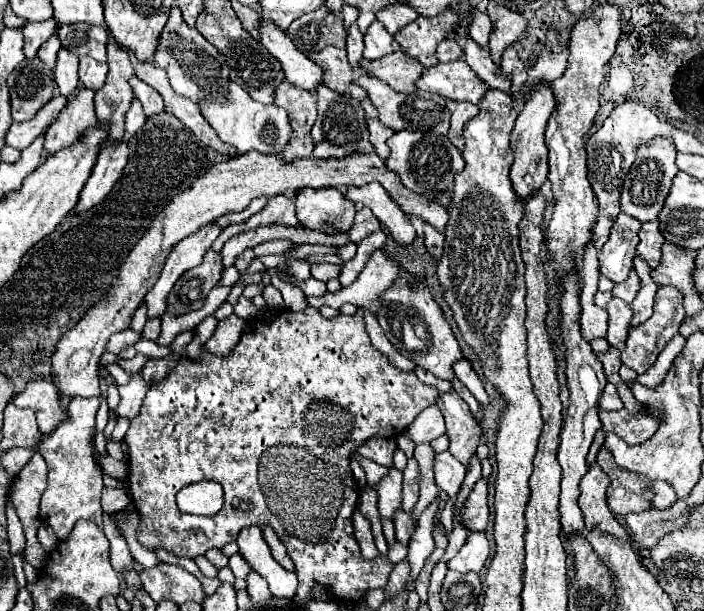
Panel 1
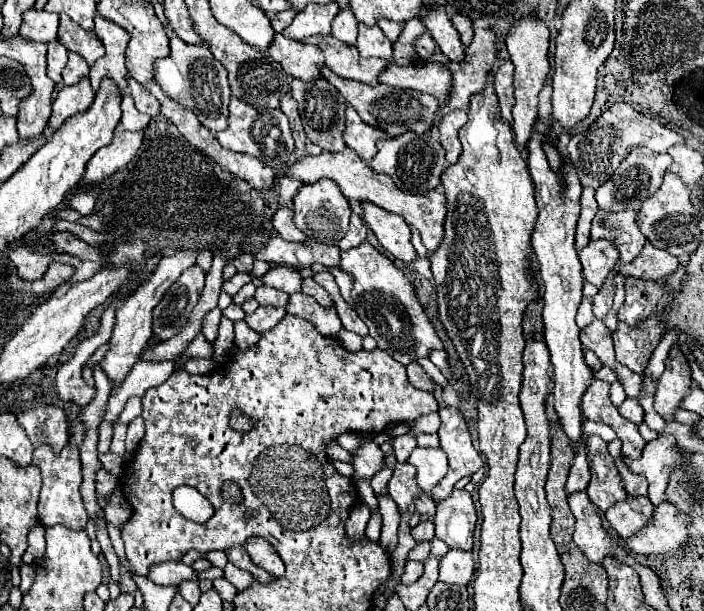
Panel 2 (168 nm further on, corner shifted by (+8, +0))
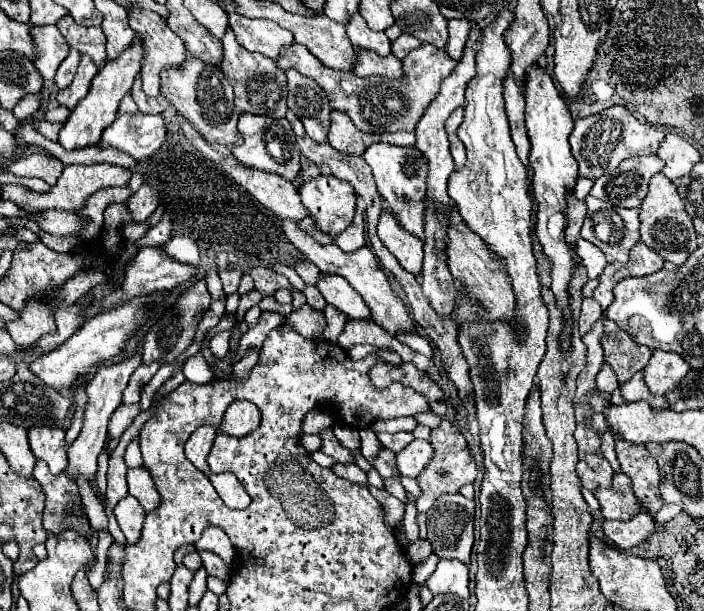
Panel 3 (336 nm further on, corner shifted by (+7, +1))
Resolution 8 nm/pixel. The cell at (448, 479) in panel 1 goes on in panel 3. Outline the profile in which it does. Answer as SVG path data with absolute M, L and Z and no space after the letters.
M413 439L405 449L397 453L397 469L405 477L417 477L425 469L431 457L433 457L433 447L429 445L429 441Z

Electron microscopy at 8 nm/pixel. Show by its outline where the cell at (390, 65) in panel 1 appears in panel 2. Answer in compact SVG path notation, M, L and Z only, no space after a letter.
M322 36L322 38L306 38L306 44L314 44L324 52L326 66L338 74L340 78L350 78L364 82L368 86L378 86L378 74L386 70L390 62L384 58L360 58L356 46L348 46L344 42L338 42L334 36Z

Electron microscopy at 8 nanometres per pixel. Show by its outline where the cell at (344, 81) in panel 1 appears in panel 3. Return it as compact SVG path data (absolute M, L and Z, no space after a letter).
M229 13L229 27L237 35L241 47L271 59L279 57L281 47L293 43L291 31L269 19L249 19L239 13Z

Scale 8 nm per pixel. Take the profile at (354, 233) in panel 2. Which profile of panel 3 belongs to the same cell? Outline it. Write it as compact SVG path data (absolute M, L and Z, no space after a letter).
M357 213L353 223L335 237L335 243L343 251L355 251L355 249L365 245L365 223L363 223L363 215L361 213Z

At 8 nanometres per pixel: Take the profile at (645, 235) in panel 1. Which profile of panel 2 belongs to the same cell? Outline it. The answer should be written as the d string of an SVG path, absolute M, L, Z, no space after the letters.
M598 210L598 214L592 220L592 240L608 238L612 240L620 250L620 260L624 264L632 262L644 244L648 242L646 236L636 226L638 214L634 210L624 210L618 214L604 214Z

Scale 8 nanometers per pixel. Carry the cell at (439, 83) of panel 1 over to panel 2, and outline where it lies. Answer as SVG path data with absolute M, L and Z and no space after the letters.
M422 62L412 66L390 64L380 74L380 82L402 90L418 90L432 94L444 106L452 90L452 72L448 66L442 66L438 62Z

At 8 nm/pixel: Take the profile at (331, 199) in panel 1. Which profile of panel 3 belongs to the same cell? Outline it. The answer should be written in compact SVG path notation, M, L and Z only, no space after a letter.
M319 175L305 181L299 193L317 227L331 237L341 233L353 221L357 195L351 183L333 175Z

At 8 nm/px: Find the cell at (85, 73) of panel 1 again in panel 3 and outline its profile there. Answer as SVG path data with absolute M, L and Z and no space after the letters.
M71 49L69 55L63 59L63 63L59 65L57 69L57 75L55 75L55 83L59 89L65 89L73 77L75 77L75 71L77 71L77 65L79 65L79 51L77 49Z

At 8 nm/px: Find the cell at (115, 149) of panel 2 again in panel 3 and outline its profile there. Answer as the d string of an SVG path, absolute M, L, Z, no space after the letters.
M131 113L131 115L117 115L117 121L111 123L99 141L101 147L117 147L125 153L129 153L135 159L145 159L153 153L157 153L167 137L167 127L161 115L145 115L145 113Z

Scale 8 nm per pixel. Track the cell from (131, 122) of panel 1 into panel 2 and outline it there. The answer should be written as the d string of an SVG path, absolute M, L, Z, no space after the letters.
M126 90L124 96L122 96L122 118L120 118L120 126L124 130L144 130L150 122L150 116L146 114L140 114L134 106L134 100L130 96L130 92Z

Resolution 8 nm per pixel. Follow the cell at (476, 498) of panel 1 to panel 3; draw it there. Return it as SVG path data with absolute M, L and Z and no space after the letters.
M461 493L455 495L443 495L435 501L435 505L427 511L427 539L431 541L433 553L441 559L459 559L465 565L469 565L469 555L473 547L473 513L475 503L471 499L465 499Z

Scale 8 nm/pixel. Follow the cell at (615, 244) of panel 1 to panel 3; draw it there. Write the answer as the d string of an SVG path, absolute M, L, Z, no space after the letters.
M585 239L577 241L577 251L579 251L579 257L583 259L583 265L587 269L589 279L597 279L607 265L605 253L601 249L597 249L593 243L585 241Z

